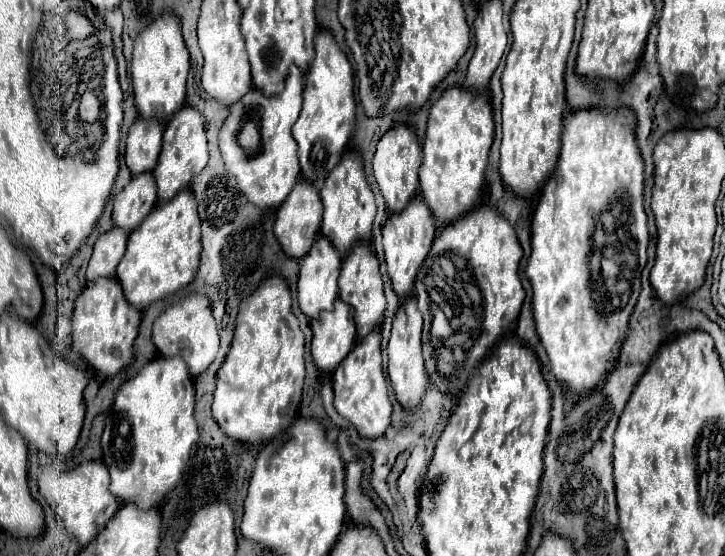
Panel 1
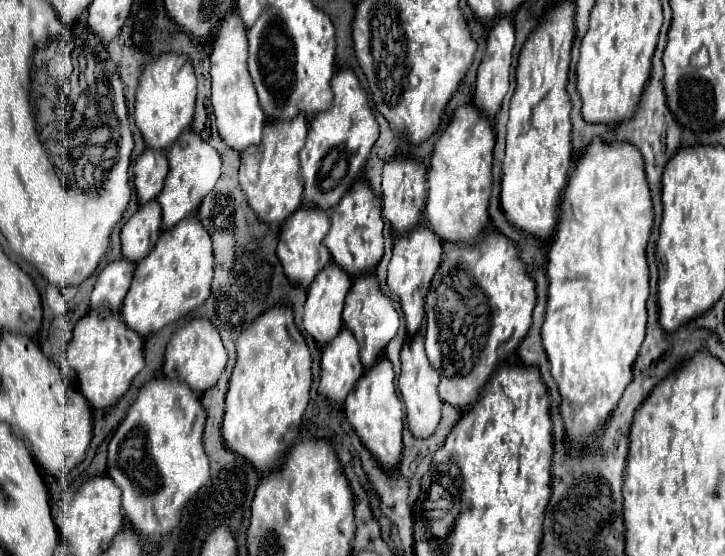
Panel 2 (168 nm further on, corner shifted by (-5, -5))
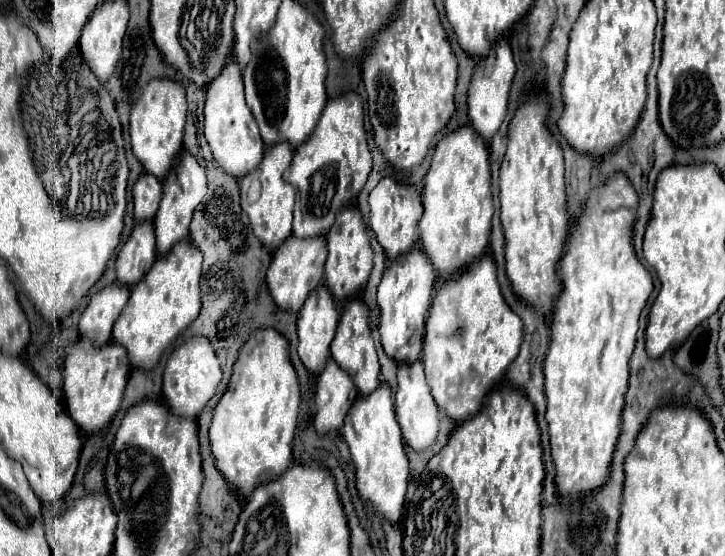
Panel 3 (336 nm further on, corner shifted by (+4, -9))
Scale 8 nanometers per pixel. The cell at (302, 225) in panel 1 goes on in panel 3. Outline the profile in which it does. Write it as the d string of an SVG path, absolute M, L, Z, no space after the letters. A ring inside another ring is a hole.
M289 237L275 253L267 271L267 285L273 301L291 313L299 313L303 307L303 301L307 301L309 293L317 289L317 285L323 279L323 265L327 259L327 241L325 237L309 237L309 239L297 239Z

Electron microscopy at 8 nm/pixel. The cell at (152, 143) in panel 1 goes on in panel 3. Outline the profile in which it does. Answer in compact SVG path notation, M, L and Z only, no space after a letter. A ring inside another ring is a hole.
M143 173L133 187L133 199L135 199L135 219L139 223L153 221L161 201L161 181L149 173Z

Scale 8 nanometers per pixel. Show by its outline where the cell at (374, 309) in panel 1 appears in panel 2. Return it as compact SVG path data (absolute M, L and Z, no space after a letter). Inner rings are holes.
M364 273L354 279L354 283L348 291L348 297L346 297L342 319L344 319L344 325L348 329L352 329L354 337L360 345L360 361L362 361L364 369L370 369L376 363L376 359L384 353L384 347L396 335L398 323L400 323L400 317L398 317L398 311L394 309L392 299L382 293L374 273Z

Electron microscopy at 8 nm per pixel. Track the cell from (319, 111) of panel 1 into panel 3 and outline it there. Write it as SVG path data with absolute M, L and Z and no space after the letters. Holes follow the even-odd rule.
M345 93L341 97L329 99L325 109L323 109L323 117L319 119L319 125L315 127L315 133L309 137L309 141L305 141L299 149L295 149L291 167L285 173L285 181L293 185L295 193L297 193L297 201L295 201L295 221L293 221L293 235L299 239L305 237L327 237L327 229L331 229L333 221L335 221L335 213L341 207L351 205L357 195L361 193L363 185L367 183L367 177L371 173L371 151L367 145L367 137L365 137L365 127L363 127L363 105L357 93Z

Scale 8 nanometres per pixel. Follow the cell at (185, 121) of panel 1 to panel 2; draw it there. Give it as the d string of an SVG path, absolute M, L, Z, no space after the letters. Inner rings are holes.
M192 129L184 131L178 137L178 141L174 141L174 145L168 149L166 157L170 163L170 171L168 171L168 177L164 181L162 193L158 195L158 203L162 207L162 223L164 223L162 229L170 229L186 215L192 215L198 209L202 197L214 187L216 179L220 177L218 151Z

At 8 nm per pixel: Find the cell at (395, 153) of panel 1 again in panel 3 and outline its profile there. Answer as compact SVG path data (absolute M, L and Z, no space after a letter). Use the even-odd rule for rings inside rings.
M383 177L379 185L369 195L371 205L371 217L369 227L373 229L377 243L383 247L387 259L397 259L399 255L413 249L413 245L419 241L419 219L423 215L423 201L419 197L419 191L413 185L399 183L391 177Z

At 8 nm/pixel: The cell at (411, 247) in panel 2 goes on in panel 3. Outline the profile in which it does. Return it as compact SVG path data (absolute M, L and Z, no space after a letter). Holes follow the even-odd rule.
M411 249L411 253L399 257L399 261L391 261L387 271L383 273L381 285L377 289L379 339L387 357L397 363L415 363L421 357L425 321L431 309L435 279L435 269L421 249Z

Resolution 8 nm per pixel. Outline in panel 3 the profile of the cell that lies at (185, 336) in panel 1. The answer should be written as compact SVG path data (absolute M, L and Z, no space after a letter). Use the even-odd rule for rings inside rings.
M193 337L185 341L179 349L175 349L167 361L167 369L163 371L163 395L165 401L177 417L191 417L197 419L197 415L203 411L203 407L209 403L209 399L215 395L217 385L221 383L221 367L215 357L213 345L205 337Z

